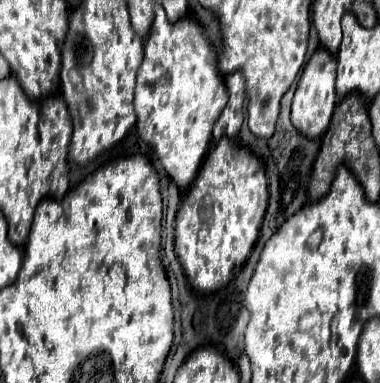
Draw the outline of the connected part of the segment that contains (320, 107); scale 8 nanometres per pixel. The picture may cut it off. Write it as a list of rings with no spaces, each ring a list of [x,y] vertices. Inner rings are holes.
[[[319,48],[311,56],[311,60],[307,62],[307,66],[299,78],[299,84],[297,84],[297,90],[293,96],[293,106],[291,106],[291,122],[297,128],[297,132],[307,138],[321,138],[329,128],[333,110],[337,106],[335,70],[337,70],[335,56],[331,52],[327,52],[325,48]]]

